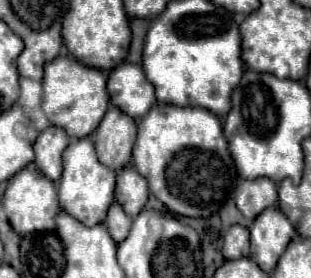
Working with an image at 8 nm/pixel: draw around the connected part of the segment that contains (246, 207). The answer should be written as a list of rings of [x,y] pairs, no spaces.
[[[267,177],[241,179],[235,189],[235,203],[245,217],[255,219],[263,209],[277,203],[277,185]]]

